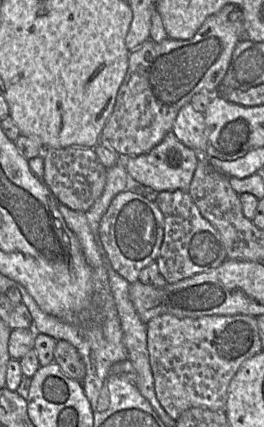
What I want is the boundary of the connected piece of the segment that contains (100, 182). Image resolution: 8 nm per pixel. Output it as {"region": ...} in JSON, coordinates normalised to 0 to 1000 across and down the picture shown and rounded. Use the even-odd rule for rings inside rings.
{"region":[[[167,347],[163,426],[212,468],[265,489],[326,496],[383,459],[402,429],[402,393],[352,347]]]}

